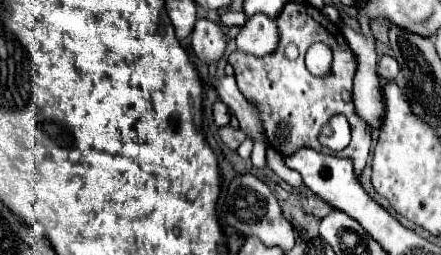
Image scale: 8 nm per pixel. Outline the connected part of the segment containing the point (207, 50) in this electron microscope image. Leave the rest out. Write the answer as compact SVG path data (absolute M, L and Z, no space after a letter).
M207 18L197 20L195 30L191 34L191 48L199 60L203 60L205 64L217 62L225 52L225 44L227 44L227 36L217 22Z

